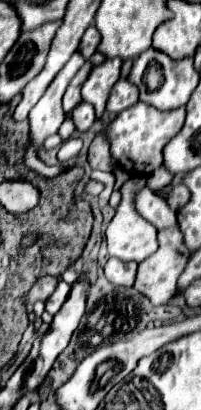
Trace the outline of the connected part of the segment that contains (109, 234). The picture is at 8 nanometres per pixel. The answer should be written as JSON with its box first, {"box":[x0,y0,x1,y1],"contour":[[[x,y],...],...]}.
{"box":[106,177,158,261],"contour":[[[130,177],[122,187],[120,187],[120,193],[122,193],[122,201],[116,209],[116,215],[114,219],[110,221],[108,229],[106,229],[106,243],[108,243],[108,253],[110,257],[116,257],[120,261],[144,261],[150,253],[156,251],[158,247],[158,241],[156,241],[156,227],[146,221],[138,209],[136,209],[136,195],[138,191],[142,191],[146,187],[146,177]]]}

